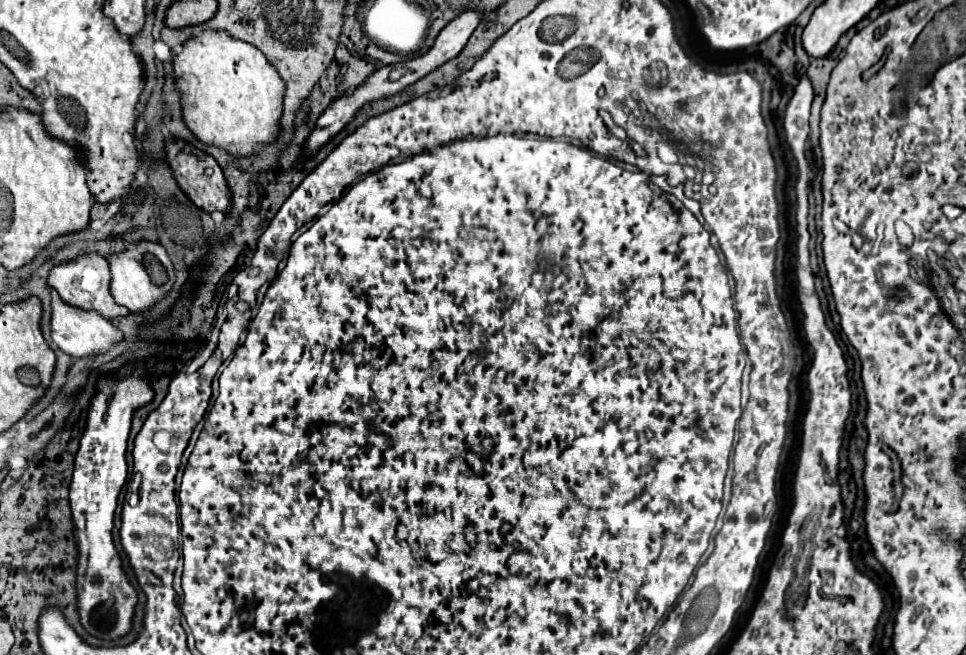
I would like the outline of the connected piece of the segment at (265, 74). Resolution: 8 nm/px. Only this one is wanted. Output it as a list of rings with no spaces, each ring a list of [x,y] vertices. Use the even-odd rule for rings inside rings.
[[[205,31],[197,39],[191,39],[183,45],[183,51],[173,57],[173,67],[177,87],[181,89],[183,119],[201,143],[215,145],[233,157],[251,157],[277,139],[283,115],[285,81],[255,45],[239,41],[221,31]]]

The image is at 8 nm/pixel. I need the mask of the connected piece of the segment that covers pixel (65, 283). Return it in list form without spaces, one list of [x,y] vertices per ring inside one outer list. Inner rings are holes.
[[[91,253],[91,255],[81,255],[79,259],[75,261],[69,261],[69,263],[63,263],[63,265],[57,265],[51,269],[51,275],[49,275],[49,285],[59,293],[59,297],[67,303],[67,305],[73,305],[73,307],[79,307],[79,309],[91,309],[91,311],[97,311],[101,313],[105,319],[117,319],[117,317],[125,317],[129,315],[127,309],[123,309],[121,305],[115,305],[111,293],[109,293],[109,283],[111,283],[111,277],[109,277],[109,265],[107,261],[97,255],[97,253]]]

